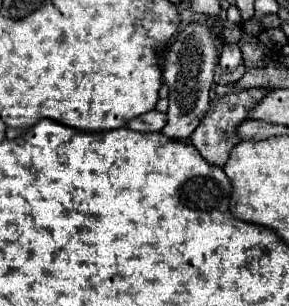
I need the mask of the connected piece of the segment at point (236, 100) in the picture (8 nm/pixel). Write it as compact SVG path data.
M249 89L249 91L239 91L239 93L229 93L225 97L217 97L211 101L211 109L205 115L205 119L201 121L201 125L195 129L195 133L191 135L191 141L195 143L195 147L201 151L201 155L215 165L225 165L229 151L233 149L233 145L237 145L237 137L235 137L235 129L241 121L247 119L247 111L265 95L263 89Z

